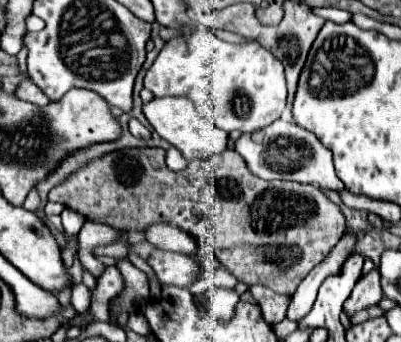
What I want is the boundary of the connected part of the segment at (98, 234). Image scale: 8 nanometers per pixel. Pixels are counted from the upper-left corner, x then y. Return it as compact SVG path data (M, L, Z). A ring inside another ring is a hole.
M87 219L77 237L79 237L79 261L81 261L81 265L85 269L89 269L95 277L101 275L105 265L93 255L93 249L101 247L101 245L117 243L121 239L121 231L111 227L111 225Z

